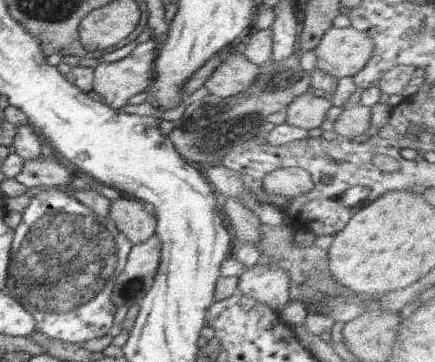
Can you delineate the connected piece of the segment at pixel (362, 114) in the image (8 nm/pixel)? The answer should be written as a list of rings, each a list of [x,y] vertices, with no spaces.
[[[361,103],[344,107],[334,122],[334,131],[345,139],[365,134],[372,125],[371,109],[372,106]]]

